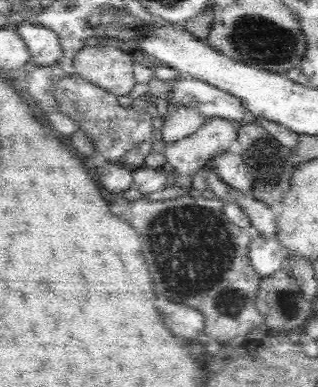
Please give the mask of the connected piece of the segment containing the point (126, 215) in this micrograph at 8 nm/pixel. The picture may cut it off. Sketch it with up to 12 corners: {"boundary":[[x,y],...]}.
{"boundary":[[117,196],[156,296],[219,343],[264,327],[248,234],[220,200]]}

